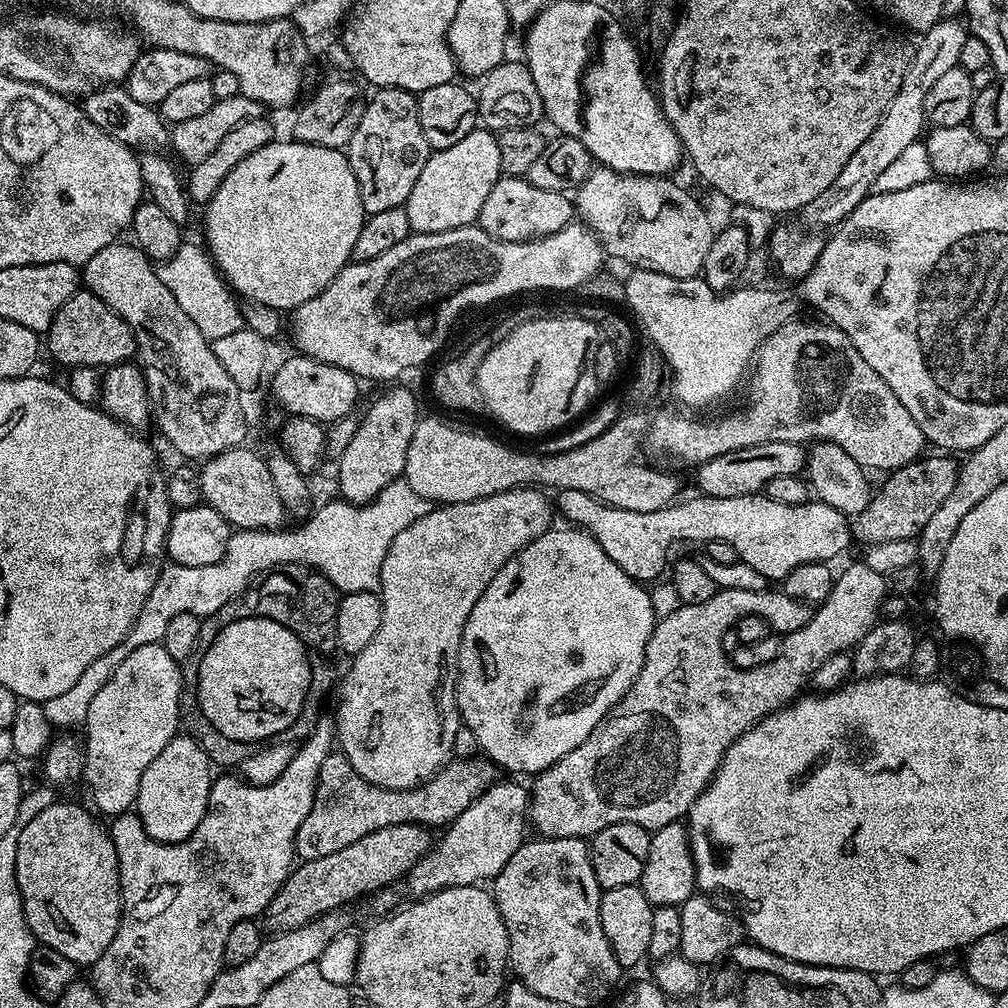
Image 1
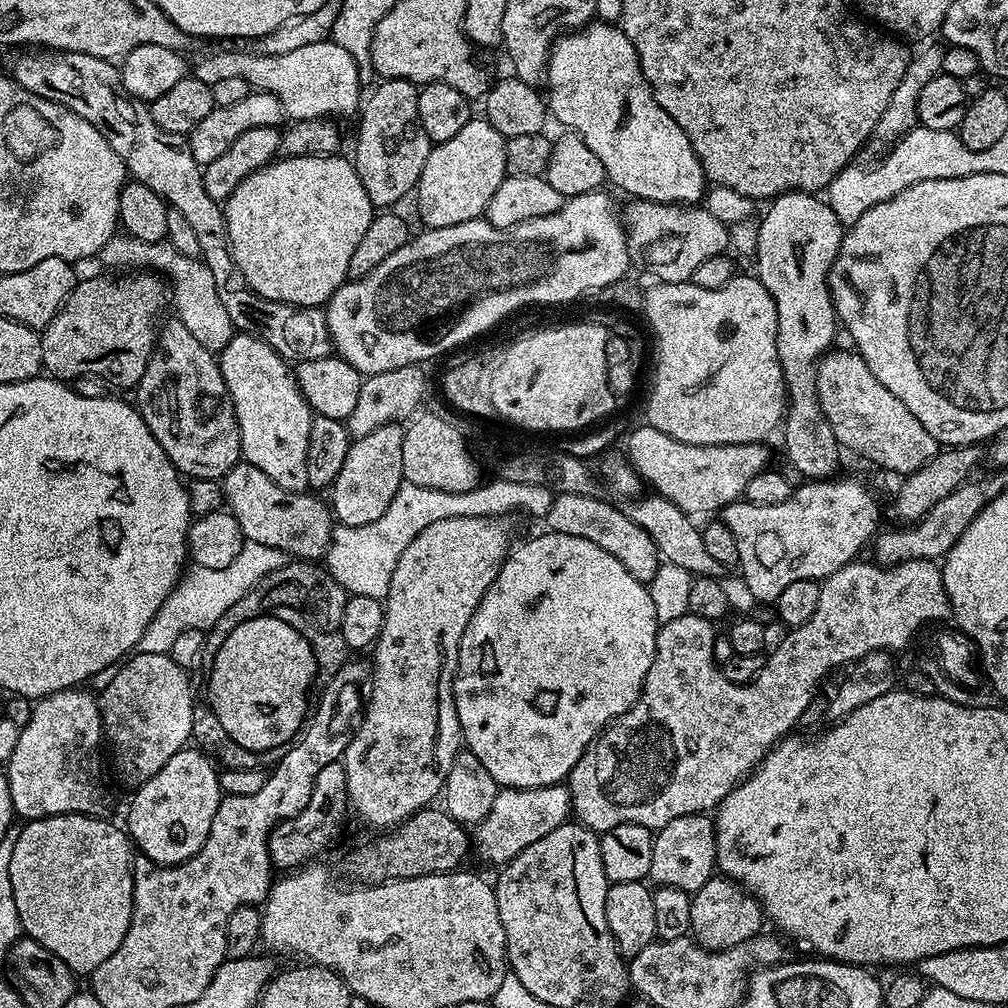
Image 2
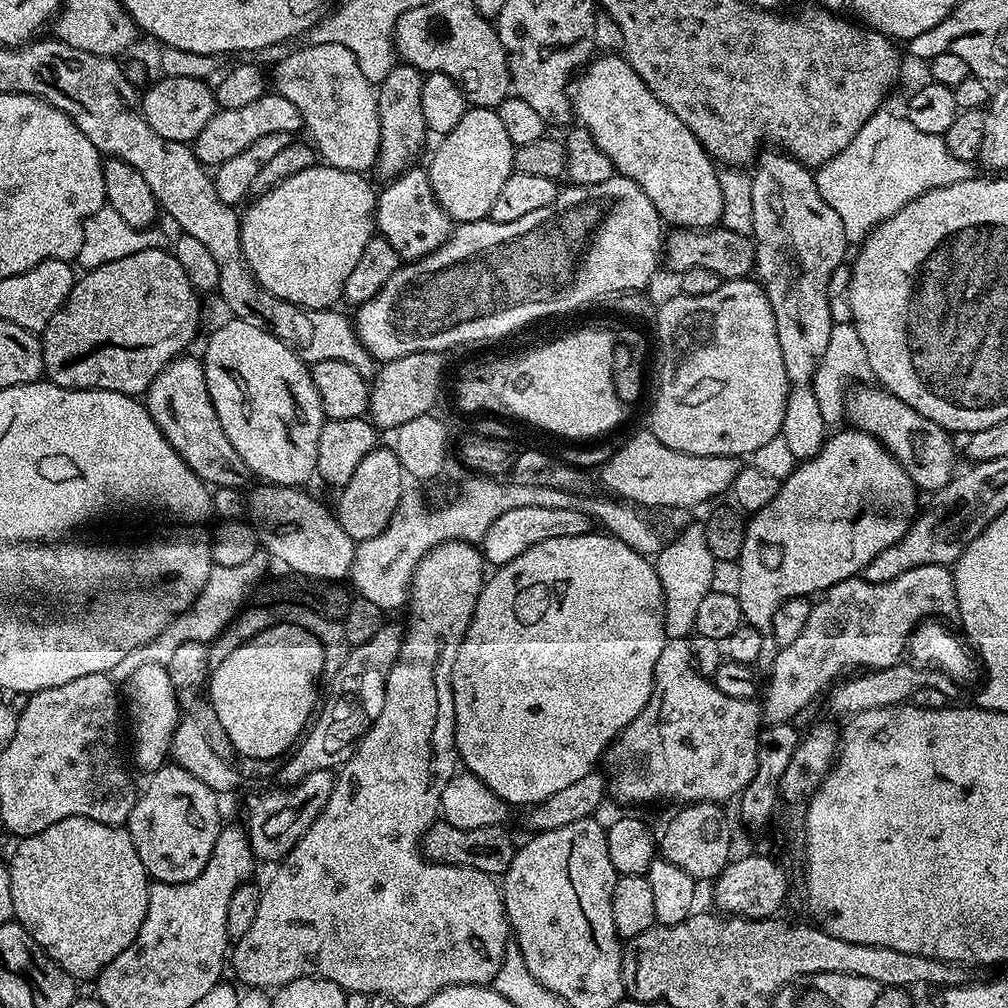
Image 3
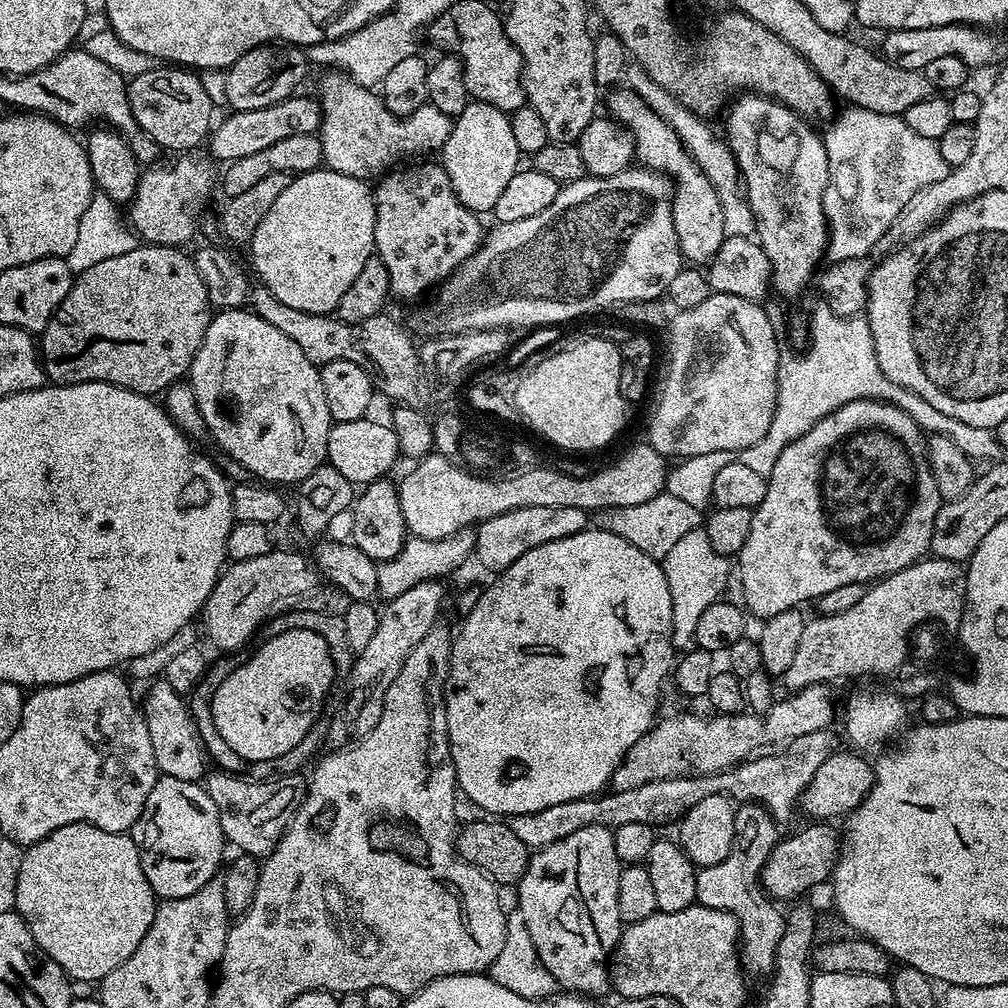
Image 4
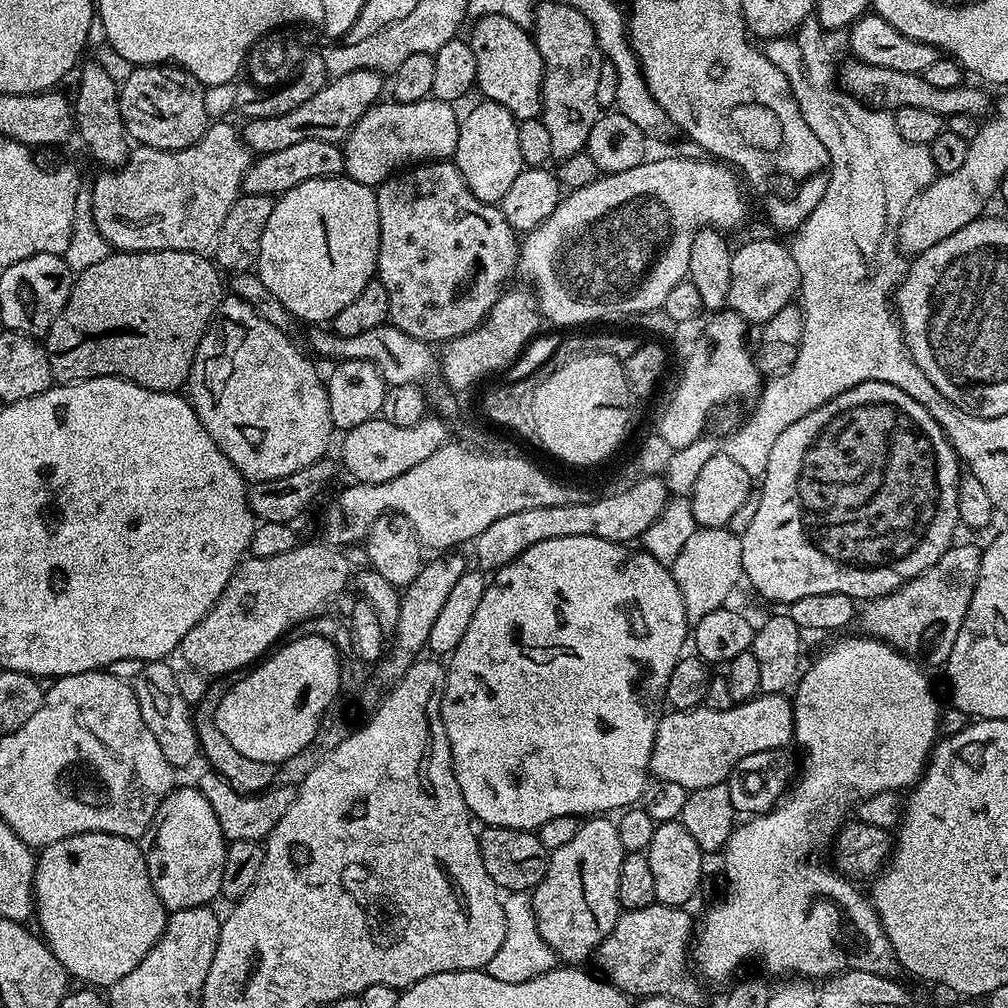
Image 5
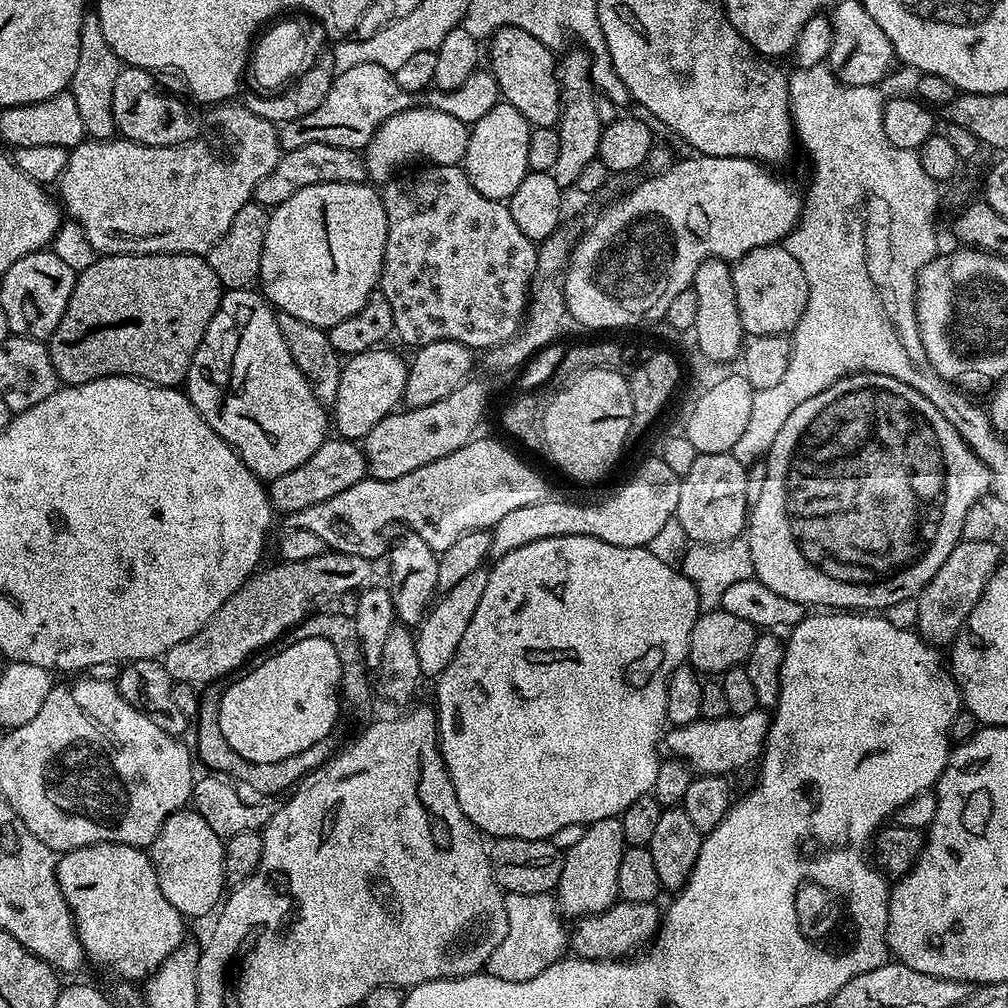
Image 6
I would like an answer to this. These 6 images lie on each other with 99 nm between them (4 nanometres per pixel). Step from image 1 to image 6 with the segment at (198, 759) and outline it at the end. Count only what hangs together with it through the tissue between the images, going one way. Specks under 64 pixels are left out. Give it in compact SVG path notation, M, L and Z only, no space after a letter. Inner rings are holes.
M188 806L170 814L162 830L158 830L156 840L150 846L152 865L162 894L166 894L170 906L174 906L181 916L191 918L217 911L226 892L224 846L225 841L210 830L206 818Z

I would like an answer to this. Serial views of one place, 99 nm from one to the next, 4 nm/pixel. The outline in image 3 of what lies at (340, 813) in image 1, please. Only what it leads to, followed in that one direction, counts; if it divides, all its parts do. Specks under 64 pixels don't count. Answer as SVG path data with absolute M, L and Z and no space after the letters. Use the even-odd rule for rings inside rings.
M314 770L299 784L291 785L287 790L283 787L272 788L269 792L260 792L248 800L248 824L246 831L252 847L252 855L257 861L273 860L279 862L287 856L288 851L306 834L306 830L318 818L318 814L326 806L330 794L336 785L336 776L329 770Z

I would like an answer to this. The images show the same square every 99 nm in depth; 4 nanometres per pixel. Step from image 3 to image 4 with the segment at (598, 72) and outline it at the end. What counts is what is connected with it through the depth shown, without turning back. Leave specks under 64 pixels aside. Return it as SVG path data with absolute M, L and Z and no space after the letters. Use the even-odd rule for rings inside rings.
M627 86L617 87L609 91L608 108L611 119L624 125L636 143L635 159L645 169L661 173L669 177L674 185L672 194L672 213L674 214L674 232L678 234L680 255L689 265L704 266L718 254L724 241L722 224L722 207L718 202L718 194L714 186L710 186L710 178L701 172L698 162L682 146L678 134L642 98Z

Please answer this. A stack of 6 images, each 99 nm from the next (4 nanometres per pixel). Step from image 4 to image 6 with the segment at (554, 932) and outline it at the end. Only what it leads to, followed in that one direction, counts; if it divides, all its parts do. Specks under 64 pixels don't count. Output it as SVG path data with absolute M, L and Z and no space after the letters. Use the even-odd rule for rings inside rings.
M615 816L599 820L583 829L584 837L564 852L560 885L554 889L558 908L565 917L579 918L605 912L618 899L618 862L625 850L622 822ZM568 915L568 916L567 916Z

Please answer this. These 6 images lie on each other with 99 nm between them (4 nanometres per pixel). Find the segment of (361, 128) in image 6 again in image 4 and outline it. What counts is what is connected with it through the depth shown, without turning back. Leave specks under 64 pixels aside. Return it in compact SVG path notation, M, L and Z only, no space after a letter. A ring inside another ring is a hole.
M297 94L274 106L262 106L258 110L229 111L224 121L213 127L207 141L209 148L218 159L231 162L246 158L258 150L269 147L282 138L291 138L294 134L316 134L320 130L320 101L315 95Z

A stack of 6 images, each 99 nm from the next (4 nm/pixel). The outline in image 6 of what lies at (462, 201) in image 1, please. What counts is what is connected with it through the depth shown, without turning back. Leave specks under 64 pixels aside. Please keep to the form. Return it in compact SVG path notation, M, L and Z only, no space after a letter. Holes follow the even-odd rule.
M503 102L494 105L490 114L482 114L482 118L478 118L478 122L471 125L462 167L474 190L478 190L478 194L491 200L507 202L514 194L514 190L518 190L522 178L529 174L532 129L526 117L518 114L514 106Z

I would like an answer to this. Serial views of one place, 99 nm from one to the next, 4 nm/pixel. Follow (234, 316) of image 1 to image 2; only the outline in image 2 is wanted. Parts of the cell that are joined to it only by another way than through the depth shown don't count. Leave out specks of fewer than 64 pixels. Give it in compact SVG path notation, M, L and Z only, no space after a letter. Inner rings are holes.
M118 232L106 242L98 257L99 263L110 266L112 270L122 270L124 266L138 266L137 269L153 271L168 279L172 287L172 304L176 306L176 316L180 319L186 330L206 349L218 354L235 336L236 331L230 322L230 314L226 311L218 290L215 289L215 281L211 276L210 268L203 259L188 258L178 254L172 243L160 240L158 243L142 242L125 232Z

